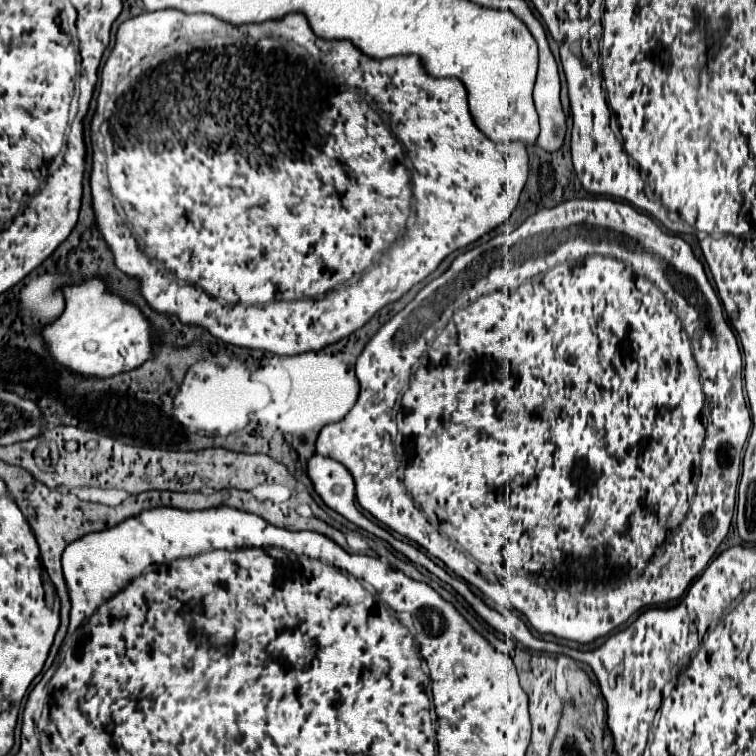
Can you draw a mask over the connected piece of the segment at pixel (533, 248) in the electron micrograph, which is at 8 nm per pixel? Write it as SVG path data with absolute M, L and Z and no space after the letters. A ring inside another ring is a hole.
M605 197L571 199L571 201L559 203L557 207L537 211L519 229L515 229L509 235L497 235L497 237L461 253L443 275L439 275L437 279L427 283L403 311L399 311L395 317L391 317L391 321L387 321L377 331L377 335L371 337L371 341L365 345L365 349L361 351L361 355L357 359L355 373L357 373L357 379L361 385L359 399L357 399L355 407L347 413L347 417L343 417L337 423L329 423L321 429L321 433L317 437L317 445L315 445L317 453L343 463L351 471L351 475L355 479L357 501L365 511L369 511L375 519L379 519L393 531L397 531L397 533L405 535L407 539L415 541L417 545L421 545L429 555L441 559L451 571L455 571L467 583L477 587L485 596L485 602L489 607L504 614L506 608L501 607L499 603L509 601L514 608L510 611L514 610L527 617L529 623L539 633L551 633L555 637L563 637L563 639L577 641L577 643L591 643L593 639L603 637L609 631L613 631L615 627L623 625L641 607L647 607L651 603L659 605L659 603L667 603L671 599L679 599L685 593L685 589L689 587L689 583L697 575L701 575L703 569L709 565L711 557L715 555L717 547L721 545L721 541L725 539L725 535L729 531L735 507L735 493L737 493L737 487L741 481L741 471L743 471L743 457L745 457L747 443L749 443L747 437L751 431L751 413L747 409L747 401L743 395L743 355L739 351L735 333L723 315L723 305L719 303L719 297L713 291L713 287L703 271L703 265L695 259L691 247L680 236L663 233L661 227L649 215L639 213L637 209L633 209L627 203L617 203L617 201L611 201Z

